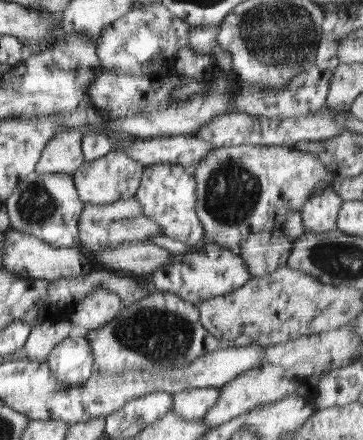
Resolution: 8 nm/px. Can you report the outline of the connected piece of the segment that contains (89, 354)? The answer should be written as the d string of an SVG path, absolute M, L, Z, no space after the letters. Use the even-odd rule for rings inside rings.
M66 337L48 355L51 373L69 385L82 385L96 369L93 350L85 337Z

